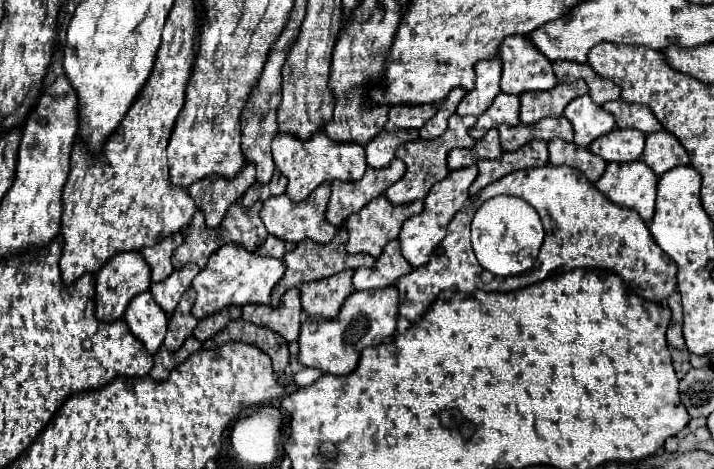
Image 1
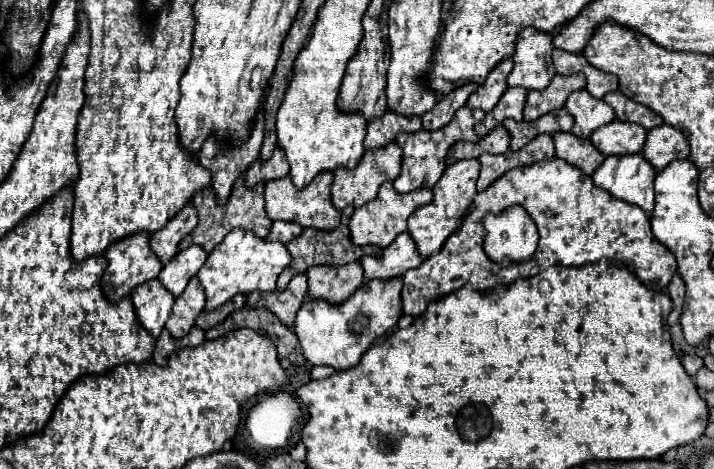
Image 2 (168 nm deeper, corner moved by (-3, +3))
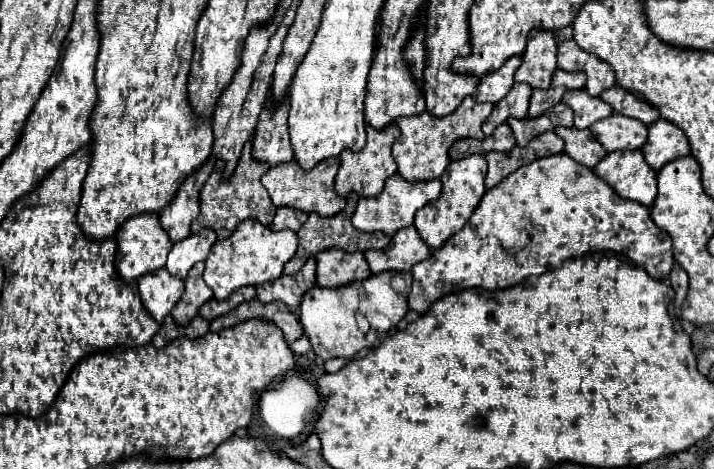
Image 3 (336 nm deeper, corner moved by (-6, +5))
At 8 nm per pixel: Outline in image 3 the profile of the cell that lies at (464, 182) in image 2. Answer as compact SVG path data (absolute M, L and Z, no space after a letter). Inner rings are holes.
M469 155L459 161L451 161L441 177L443 191L437 201L427 203L423 209L415 213L415 227L421 239L429 245L429 249L439 249L451 235L463 229L469 221L471 213L477 209L483 193L485 193L485 175L487 175L487 161L483 155Z

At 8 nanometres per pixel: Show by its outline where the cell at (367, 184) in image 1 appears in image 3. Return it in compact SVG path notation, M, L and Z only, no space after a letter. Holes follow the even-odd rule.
M367 125L367 143L359 153L351 153L351 151L343 151L339 155L341 159L341 169L335 177L335 191L341 197L347 197L349 193L357 193L359 197L375 197L383 191L385 181L397 173L397 165L393 161L391 155L391 145L393 141L399 137L399 127L395 125L387 125L387 129L371 129Z

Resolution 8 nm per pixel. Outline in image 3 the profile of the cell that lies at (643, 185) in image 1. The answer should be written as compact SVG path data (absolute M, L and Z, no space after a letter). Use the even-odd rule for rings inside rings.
M611 151L593 171L623 199L651 207L657 197L657 173L643 161L641 151Z

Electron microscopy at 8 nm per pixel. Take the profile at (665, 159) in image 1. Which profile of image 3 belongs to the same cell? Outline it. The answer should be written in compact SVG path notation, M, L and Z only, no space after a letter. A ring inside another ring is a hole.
M657 119L649 125L649 139L643 145L647 165L659 171L665 163L689 155L689 141L685 133L667 119Z

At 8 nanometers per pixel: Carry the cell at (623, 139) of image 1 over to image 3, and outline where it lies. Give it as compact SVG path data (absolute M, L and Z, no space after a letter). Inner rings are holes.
M617 113L593 123L589 129L607 151L641 149L647 141L647 125Z

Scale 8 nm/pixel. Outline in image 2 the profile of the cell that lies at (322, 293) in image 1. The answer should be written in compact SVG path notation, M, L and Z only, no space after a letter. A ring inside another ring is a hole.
M348 263L342 267L312 267L306 271L308 295L314 299L324 299L334 305L346 301L362 283L362 265Z

